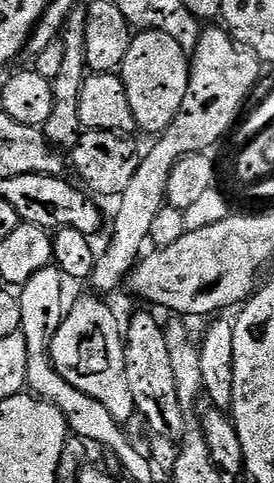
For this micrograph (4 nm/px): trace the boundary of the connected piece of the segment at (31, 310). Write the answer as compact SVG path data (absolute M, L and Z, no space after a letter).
M49 266L38 270L38 274L34 274L34 278L30 278L27 284L19 289L18 299L21 306L21 322L22 336L26 341L27 349L30 357L30 371L28 373L27 387L30 389L31 395L40 397L41 400L51 400L59 396L72 396L74 386L70 386L62 378L62 375L52 363L51 354L49 352L50 332L40 325L40 316L56 316L59 317L65 311L64 306L64 284L66 277L59 267Z

